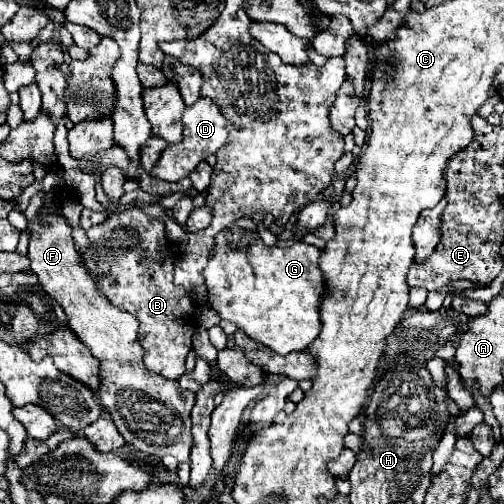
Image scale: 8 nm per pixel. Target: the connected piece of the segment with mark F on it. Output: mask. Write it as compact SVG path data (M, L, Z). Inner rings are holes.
M46 193L44 207L52 209L54 213L48 215L48 225L40 225L38 219L34 219L34 223L30 225L30 269L38 275L42 289L68 315L68 327L78 335L80 341L90 347L92 355L96 355L96 359L100 361L102 387L98 389L98 401L110 411L120 435L126 439L128 445L134 447L134 451L156 459L172 455L178 461L190 461L190 449L194 445L190 433L190 411L196 403L196 395L192 391L180 389L178 381L170 381L146 369L142 361L142 347L136 339L136 317L122 309L116 309L108 303L106 297L98 293L98 283L82 265L80 253L76 251L70 237L70 227L66 225L66 219L58 213L60 205L54 193ZM126 389L142 393L146 397L126 397Z

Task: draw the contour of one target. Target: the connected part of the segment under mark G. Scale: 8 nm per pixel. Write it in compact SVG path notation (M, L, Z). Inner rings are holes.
M240 217L228 229L216 235L214 253L204 269L206 289L210 293L210 307L218 311L222 319L236 323L248 337L270 347L278 355L288 355L292 351L306 351L308 345L320 335L320 301L326 293L326 279L318 267L320 249L304 241L292 247L268 247L258 235L252 217Z

